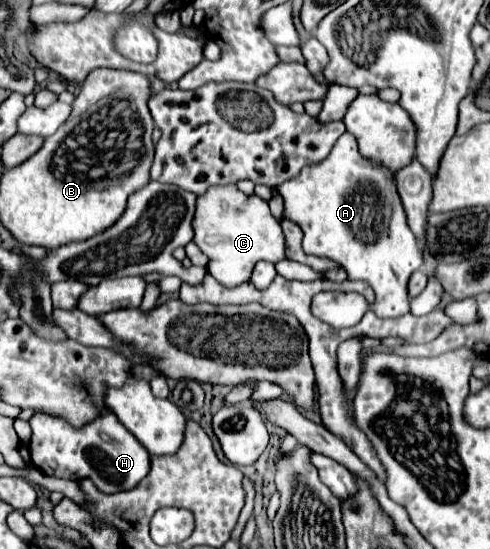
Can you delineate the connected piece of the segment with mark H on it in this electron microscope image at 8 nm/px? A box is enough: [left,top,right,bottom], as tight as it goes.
[29,413,151,493]

